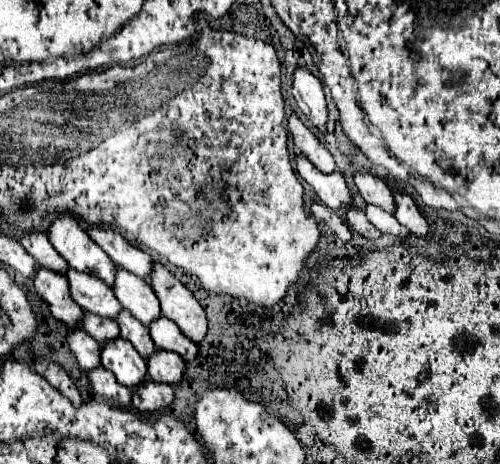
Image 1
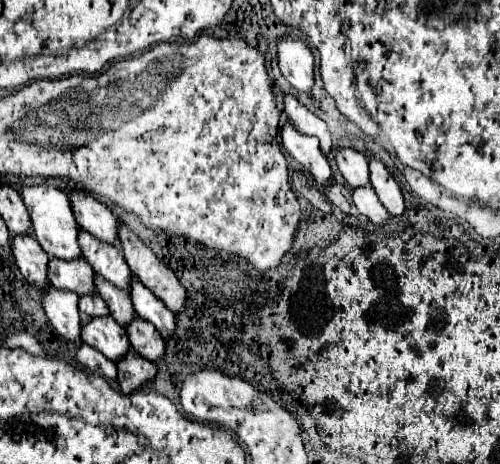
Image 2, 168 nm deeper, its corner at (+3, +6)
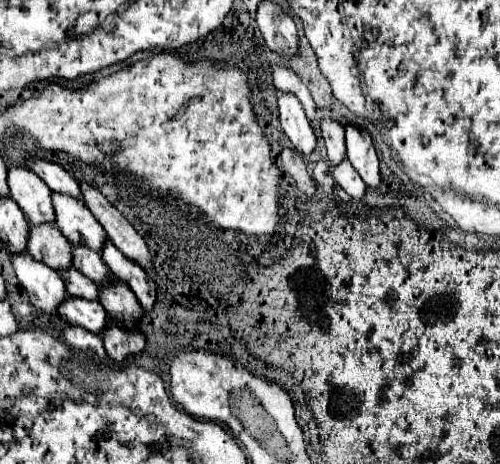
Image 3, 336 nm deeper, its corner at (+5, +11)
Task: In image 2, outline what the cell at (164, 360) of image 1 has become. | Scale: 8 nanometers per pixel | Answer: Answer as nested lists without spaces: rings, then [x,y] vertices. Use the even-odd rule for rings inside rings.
[[[134,318],[126,326],[126,332],[130,338],[130,346],[136,354],[140,354],[148,360],[158,360],[164,354],[164,340],[150,322]]]

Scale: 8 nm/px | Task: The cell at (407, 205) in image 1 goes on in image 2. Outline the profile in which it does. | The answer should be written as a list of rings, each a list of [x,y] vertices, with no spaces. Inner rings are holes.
[[[370,160],[370,184],[390,214],[400,216],[404,212],[404,198],[400,186],[380,160]]]

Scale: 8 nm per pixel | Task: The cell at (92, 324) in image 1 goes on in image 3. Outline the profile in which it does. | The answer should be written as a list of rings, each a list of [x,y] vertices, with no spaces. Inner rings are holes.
[[[70,269],[70,273],[62,273],[62,277],[66,281],[66,291],[70,297],[80,297],[80,299],[88,299],[88,301],[100,299],[98,285],[94,285],[94,281],[90,281],[88,277],[82,277],[82,273],[78,273],[78,269]]]

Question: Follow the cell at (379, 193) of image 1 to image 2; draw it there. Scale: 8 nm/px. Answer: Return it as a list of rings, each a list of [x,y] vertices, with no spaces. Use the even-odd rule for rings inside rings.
[[[344,146],[344,148],[336,148],[336,164],[340,174],[344,176],[346,184],[350,188],[356,186],[368,186],[368,158],[364,154],[360,154],[358,150]]]

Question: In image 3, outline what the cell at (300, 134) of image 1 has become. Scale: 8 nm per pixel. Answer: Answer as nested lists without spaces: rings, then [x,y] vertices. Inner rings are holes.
[[[272,67],[272,77],[274,77],[274,87],[278,91],[284,93],[292,93],[294,97],[298,97],[298,101],[302,103],[306,117],[312,121],[316,117],[316,103],[310,97],[310,91],[306,89],[306,85],[296,77],[296,73],[292,69],[286,67]]]

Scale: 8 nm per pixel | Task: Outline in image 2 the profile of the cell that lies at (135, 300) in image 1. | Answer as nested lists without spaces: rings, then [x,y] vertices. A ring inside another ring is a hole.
[[[78,228],[78,242],[80,242],[80,248],[82,248],[84,260],[94,268],[96,274],[104,276],[114,286],[128,290],[132,272],[130,272],[130,268],[128,268],[118,246],[104,244],[98,238],[94,238],[92,234],[88,234],[86,230],[80,230],[80,228]]]

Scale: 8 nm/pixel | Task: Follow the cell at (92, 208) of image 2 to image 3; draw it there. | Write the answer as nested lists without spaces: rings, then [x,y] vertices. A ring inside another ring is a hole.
[[[30,159],[30,169],[42,177],[42,181],[46,181],[46,185],[54,191],[54,193],[62,193],[62,195],[72,195],[74,199],[82,199],[82,191],[78,181],[60,165],[52,163],[52,161],[44,161],[44,159]]]

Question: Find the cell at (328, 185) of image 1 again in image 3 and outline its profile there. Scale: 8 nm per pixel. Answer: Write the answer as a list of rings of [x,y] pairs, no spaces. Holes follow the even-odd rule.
[[[278,93],[278,109],[284,135],[292,141],[296,151],[300,151],[302,155],[310,155],[316,149],[318,141],[300,101],[296,97],[290,97],[290,93]]]

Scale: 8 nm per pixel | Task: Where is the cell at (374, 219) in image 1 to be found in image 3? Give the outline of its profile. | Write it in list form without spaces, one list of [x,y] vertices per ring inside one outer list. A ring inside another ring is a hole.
[[[342,161],[342,165],[332,167],[332,177],[336,183],[352,197],[352,199],[362,199],[366,195],[366,183],[358,177],[358,171],[348,163]]]

